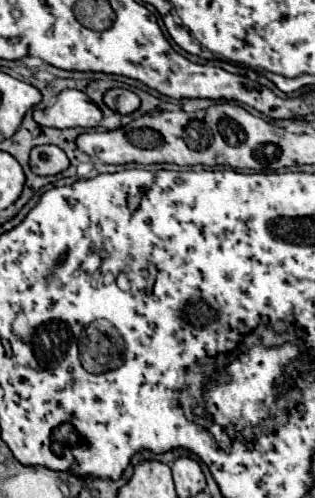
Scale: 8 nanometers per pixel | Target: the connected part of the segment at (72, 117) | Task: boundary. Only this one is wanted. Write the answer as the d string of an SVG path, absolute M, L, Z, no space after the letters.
M63 90L55 104L45 110L33 110L33 120L51 128L95 128L103 112L79 90Z

